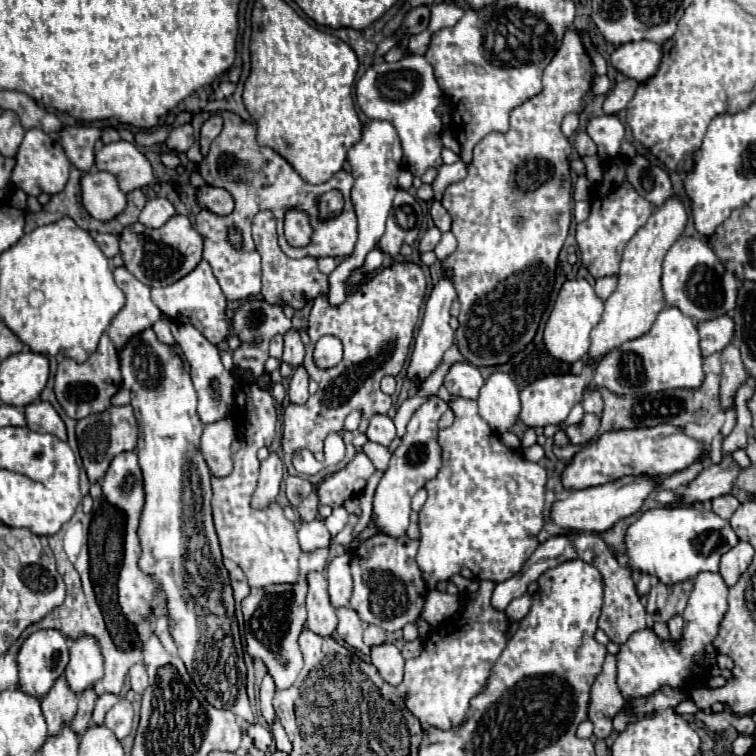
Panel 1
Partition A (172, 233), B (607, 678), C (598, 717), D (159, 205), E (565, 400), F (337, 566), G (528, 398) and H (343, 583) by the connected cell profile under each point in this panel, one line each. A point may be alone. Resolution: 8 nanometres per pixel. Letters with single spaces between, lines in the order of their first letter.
A
B C
D
E G
F H

